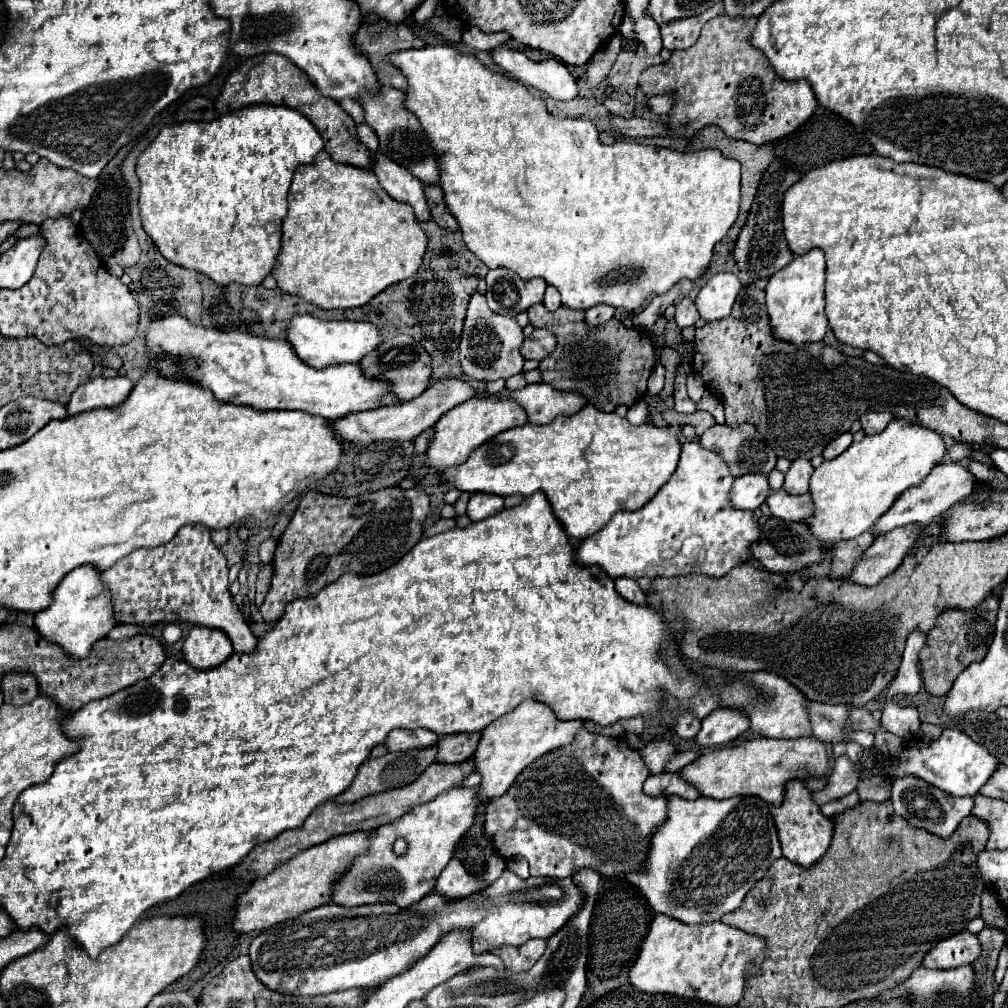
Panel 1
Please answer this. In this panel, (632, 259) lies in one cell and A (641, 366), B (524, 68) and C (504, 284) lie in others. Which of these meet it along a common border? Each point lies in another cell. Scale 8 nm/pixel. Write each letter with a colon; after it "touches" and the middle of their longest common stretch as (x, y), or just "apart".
A: touches (572, 308)
B: touches (524, 84)
C: touches (519, 275)

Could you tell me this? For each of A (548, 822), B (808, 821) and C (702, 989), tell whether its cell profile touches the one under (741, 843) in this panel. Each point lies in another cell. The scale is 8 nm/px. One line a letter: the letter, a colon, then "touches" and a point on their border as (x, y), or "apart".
A: touches (650, 842)
B: touches (776, 830)
C: touches (684, 922)

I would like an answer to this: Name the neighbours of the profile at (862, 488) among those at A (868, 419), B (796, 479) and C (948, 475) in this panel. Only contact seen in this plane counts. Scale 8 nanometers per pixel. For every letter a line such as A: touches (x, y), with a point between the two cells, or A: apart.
A: touches (882, 430)
B: touches (809, 480)
C: touches (903, 491)

